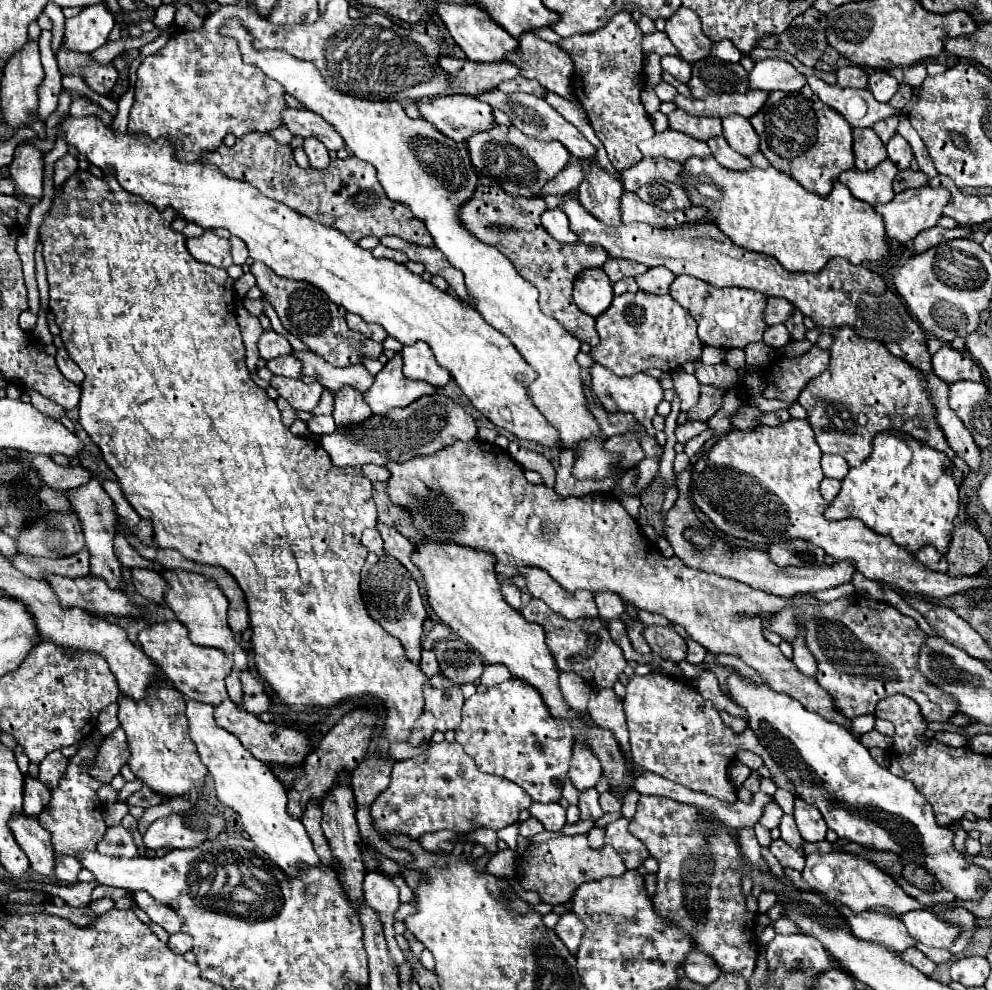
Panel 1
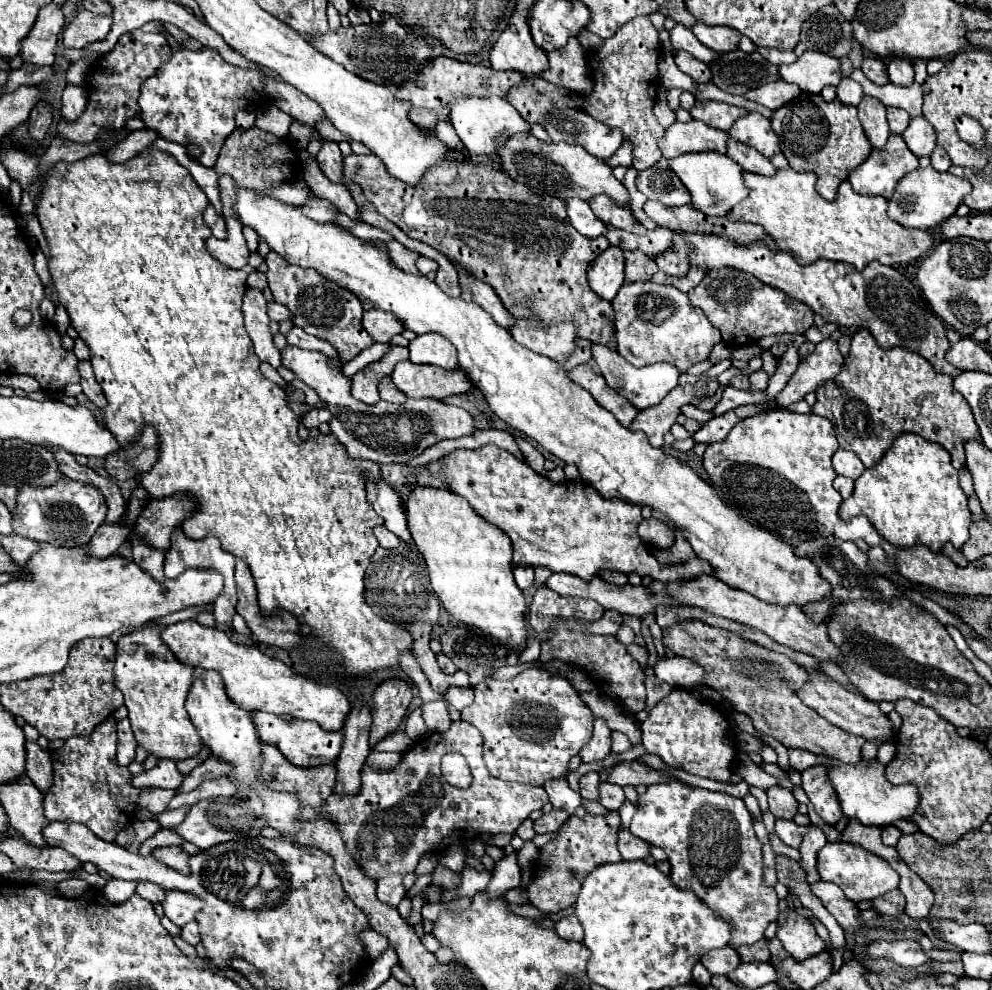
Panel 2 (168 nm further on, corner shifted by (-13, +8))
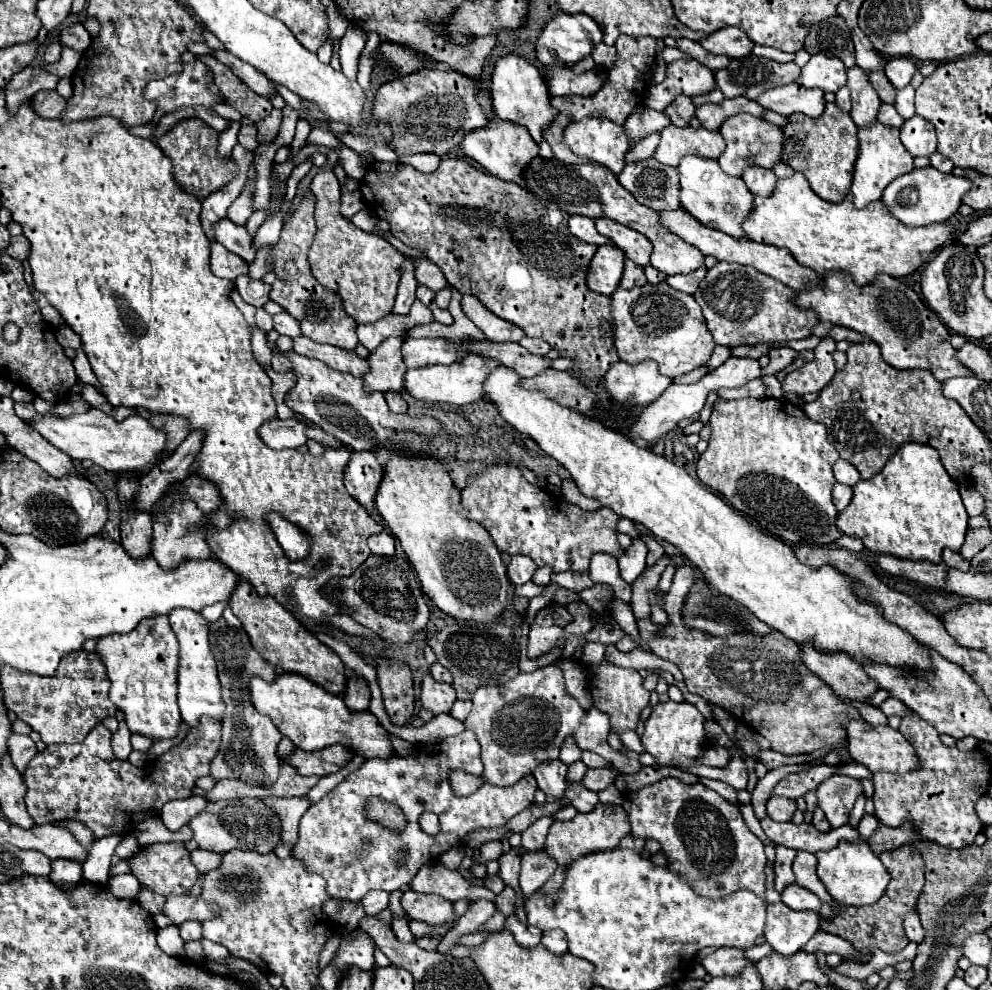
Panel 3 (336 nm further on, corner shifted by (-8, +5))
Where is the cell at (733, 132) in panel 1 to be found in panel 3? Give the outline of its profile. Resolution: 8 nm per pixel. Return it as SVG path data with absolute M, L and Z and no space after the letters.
M750 114L730 116L730 118L720 126L720 134L722 134L724 140L726 140L726 150L724 150L722 156L718 158L718 164L720 164L720 168L722 168L726 174L740 176L742 170L744 170L748 164L758 164L758 166L762 166L762 168L772 168L772 166L780 160L782 140L784 140L782 128L780 128L780 126L774 126L774 124L768 124L768 122L762 120L762 118L756 118L756 116L750 116Z

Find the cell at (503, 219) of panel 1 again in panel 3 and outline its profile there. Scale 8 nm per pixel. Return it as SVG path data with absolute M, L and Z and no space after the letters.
M442 158L438 170L432 174L422 174L414 166L398 162L374 162L366 168L360 190L369 210L379 219L385 219L390 224L390 232L406 246L420 250L440 266L450 286L462 294L474 294L490 312L522 328L526 336L542 338L552 348L558 348L562 356L574 358L576 368L584 376L602 378L618 362L610 296L596 294L586 286L586 272L598 246L570 234L570 214L536 198L516 182L500 180L464 160L448 158Z

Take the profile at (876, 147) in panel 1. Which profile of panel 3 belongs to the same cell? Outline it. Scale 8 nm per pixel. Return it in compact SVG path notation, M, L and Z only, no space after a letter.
M854 66L848 70L848 88L852 92L850 116L852 116L854 124L858 128L864 128L864 126L870 126L872 122L876 122L882 100L872 90L872 86L866 78L866 72L862 68Z

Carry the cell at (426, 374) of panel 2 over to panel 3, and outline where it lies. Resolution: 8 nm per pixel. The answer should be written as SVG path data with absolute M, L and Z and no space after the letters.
M468 356L468 360L454 362L450 366L426 366L426 368L412 368L404 376L404 390L414 396L416 400L426 402L448 402L448 404L470 404L480 398L484 398L482 382L490 374L492 368L496 368L498 362L482 356Z

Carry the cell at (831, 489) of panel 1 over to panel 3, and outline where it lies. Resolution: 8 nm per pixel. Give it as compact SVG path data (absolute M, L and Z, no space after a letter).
M834 484L832 498L834 498L834 506L838 508L838 512L842 512L852 500L852 488L846 484Z

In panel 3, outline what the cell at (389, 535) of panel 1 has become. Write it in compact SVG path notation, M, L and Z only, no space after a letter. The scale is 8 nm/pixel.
M352 452L352 458L344 470L344 486L366 510L374 510L374 498L384 478L384 468L370 452Z

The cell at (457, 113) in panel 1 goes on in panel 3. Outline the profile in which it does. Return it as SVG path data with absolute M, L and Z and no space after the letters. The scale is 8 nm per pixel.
M494 118L488 126L466 132L460 146L462 146L464 154L470 156L472 160L476 160L486 172L490 172L502 180L516 182L520 186L524 186L522 184L522 170L528 166L528 162L534 156L538 156L538 144L532 142L530 132L524 126L518 126L514 122L506 122L502 118Z

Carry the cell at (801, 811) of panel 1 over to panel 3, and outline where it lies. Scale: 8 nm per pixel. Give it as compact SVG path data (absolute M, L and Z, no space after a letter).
M850 776L826 778L816 788L818 808L822 808L832 828L838 828L848 822L852 806L862 793L863 786L860 781Z

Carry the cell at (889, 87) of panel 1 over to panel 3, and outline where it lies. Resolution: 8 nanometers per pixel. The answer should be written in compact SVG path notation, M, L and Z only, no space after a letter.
M890 58L884 66L884 74L888 76L894 88L908 86L914 72L916 72L916 64L910 58Z

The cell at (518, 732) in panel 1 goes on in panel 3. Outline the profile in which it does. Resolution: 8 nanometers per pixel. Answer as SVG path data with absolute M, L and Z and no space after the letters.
M556 664L544 666L532 674L518 672L516 678L506 682L504 686L480 686L472 696L472 712L464 720L466 730L472 730L478 736L482 746L482 762L484 762L484 782L494 786L512 786L520 778L530 776L538 764L556 760L560 756L560 746L566 736L572 736L578 728L578 722L584 718L584 710L580 704L570 698L564 690L564 676Z

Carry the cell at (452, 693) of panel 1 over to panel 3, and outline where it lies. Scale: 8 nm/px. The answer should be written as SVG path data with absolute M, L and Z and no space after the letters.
M456 700L454 706L452 706L452 710L450 710L450 714L454 718L458 718L458 720L464 720L468 716L470 708L472 708L472 702L470 700Z

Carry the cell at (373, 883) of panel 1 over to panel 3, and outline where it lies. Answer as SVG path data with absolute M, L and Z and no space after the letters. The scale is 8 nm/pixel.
M370 890L370 894L362 898L362 906L366 914L378 914L384 908L388 908L388 896L390 894L386 890Z

